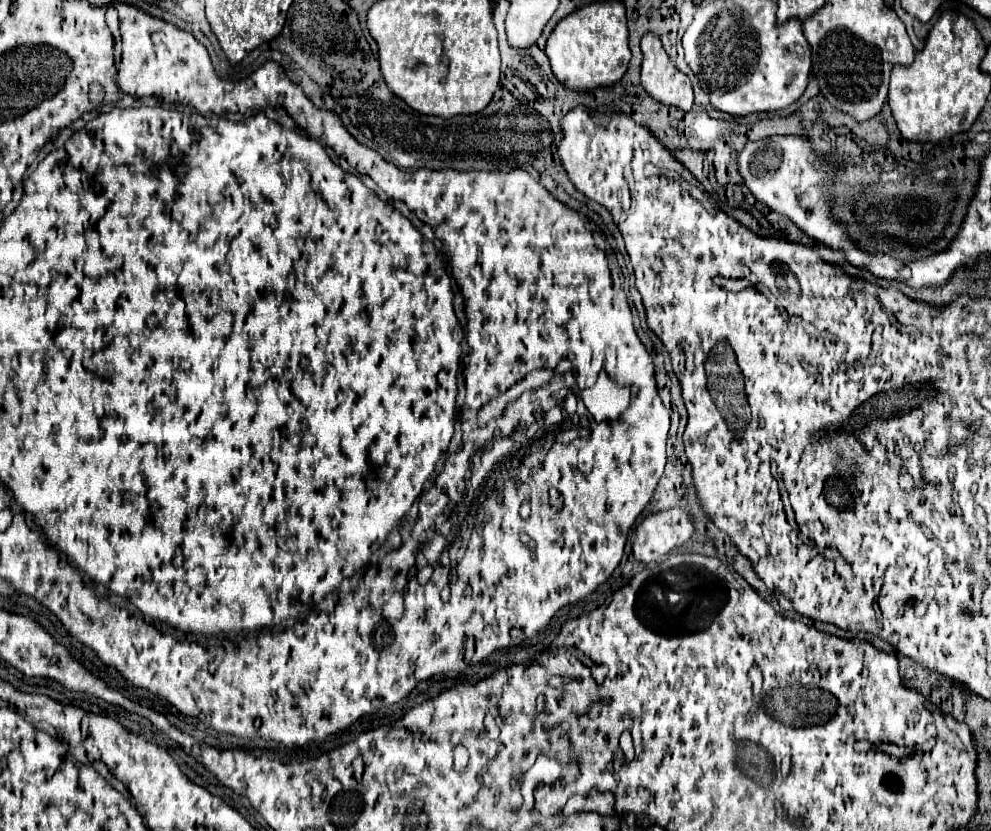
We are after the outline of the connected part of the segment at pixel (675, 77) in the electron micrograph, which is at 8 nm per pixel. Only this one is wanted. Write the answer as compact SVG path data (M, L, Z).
M648 32L642 38L642 86L644 90L664 102L668 106L676 106L680 110L692 110L694 106L694 90L692 82L686 74L682 74L666 50L662 48L662 40L658 34Z

